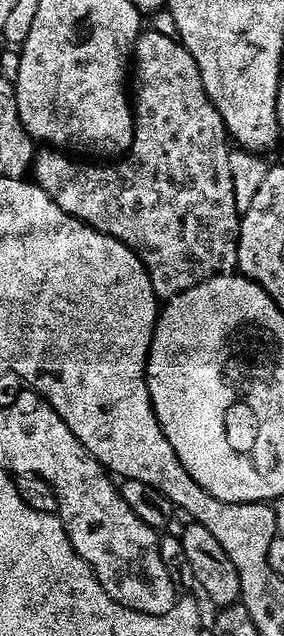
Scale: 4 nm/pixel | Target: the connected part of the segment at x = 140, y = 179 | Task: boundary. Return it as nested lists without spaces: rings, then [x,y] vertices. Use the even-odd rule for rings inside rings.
[[[141,32],[136,40],[134,77],[135,73],[136,136],[126,159],[119,163],[79,165],[71,161],[67,152],[48,147],[36,154],[34,181],[50,199],[54,199],[54,203],[58,203],[58,207],[62,207],[62,211],[133,249],[148,267],[157,298],[167,303],[211,277],[237,272],[242,215],[234,199],[234,175],[230,175],[233,150],[222,115],[214,107],[210,95],[206,95],[194,55],[190,55],[175,36]]]

